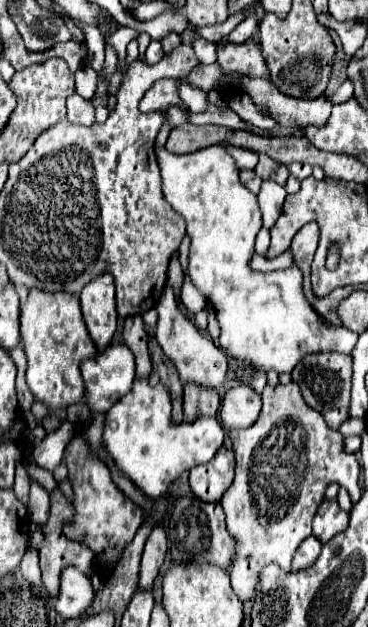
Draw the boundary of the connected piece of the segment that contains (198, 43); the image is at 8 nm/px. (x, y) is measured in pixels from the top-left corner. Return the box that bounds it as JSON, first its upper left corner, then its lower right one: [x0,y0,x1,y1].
[193,38,217,65]

